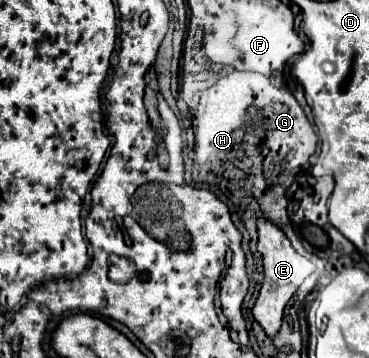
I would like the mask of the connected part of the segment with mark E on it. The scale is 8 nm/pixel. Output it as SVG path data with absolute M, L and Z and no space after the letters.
M259 217L257 229L259 229L257 251L263 257L263 283L261 283L261 291L259 291L259 297L257 297L255 307L253 307L253 315L255 315L255 321L265 329L265 333L269 337L273 337L281 327L285 305L295 295L297 287L305 281L305 277L309 277L315 271L315 265L291 247L289 239L285 237L285 233L275 223Z

